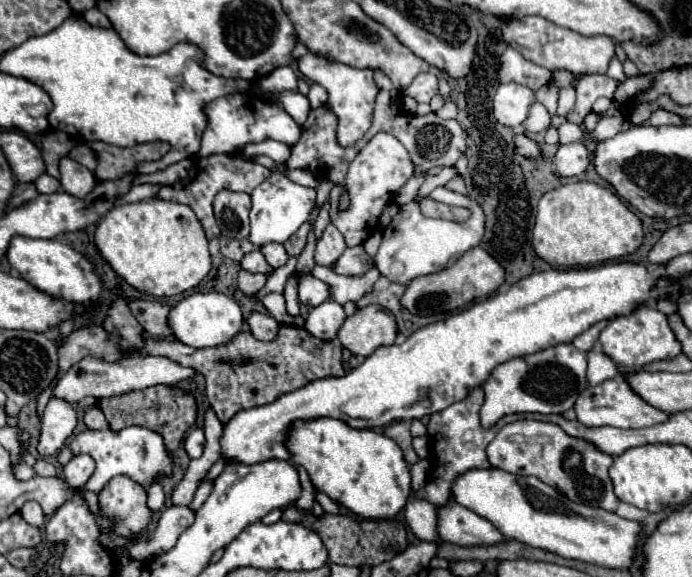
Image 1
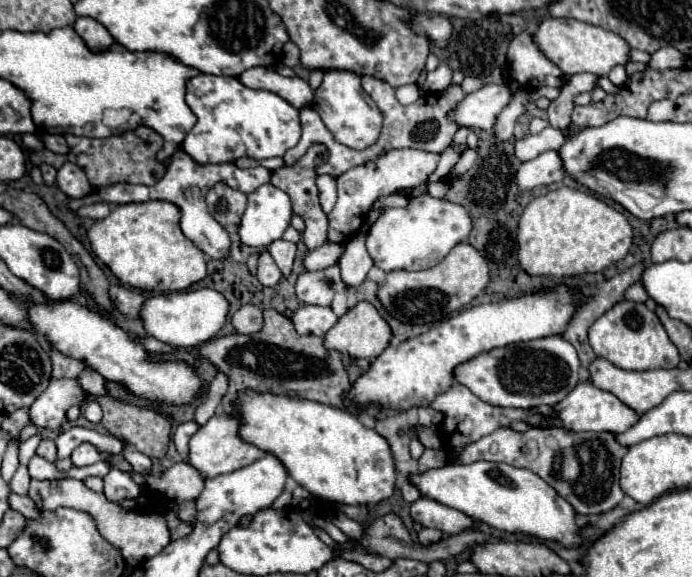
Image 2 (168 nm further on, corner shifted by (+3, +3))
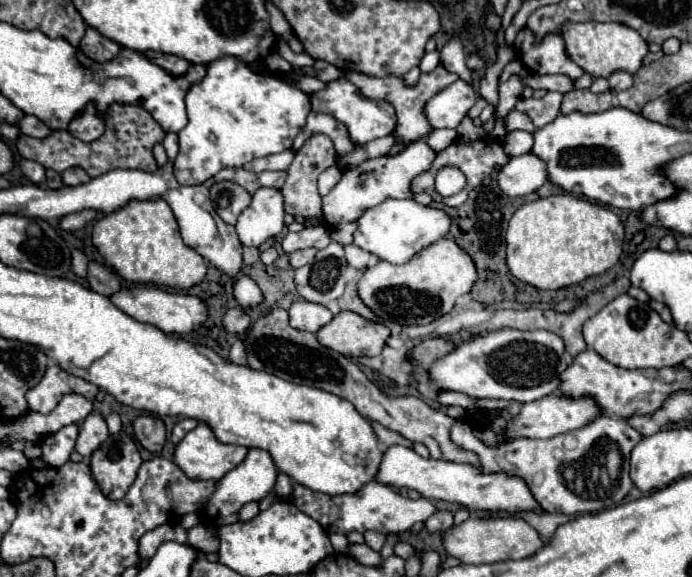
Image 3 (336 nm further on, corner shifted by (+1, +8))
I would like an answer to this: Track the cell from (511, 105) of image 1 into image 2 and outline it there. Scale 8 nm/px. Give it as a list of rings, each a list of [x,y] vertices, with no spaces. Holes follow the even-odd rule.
[[[487,84],[477,92],[467,94],[455,110],[449,112],[449,120],[457,126],[493,130],[497,114],[507,106],[511,100],[509,86]]]

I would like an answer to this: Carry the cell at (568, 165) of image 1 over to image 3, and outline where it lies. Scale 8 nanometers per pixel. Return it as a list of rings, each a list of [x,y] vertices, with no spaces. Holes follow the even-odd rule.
[[[533,153],[511,157],[499,173],[499,189],[509,197],[521,197],[537,191],[547,181],[545,161]]]

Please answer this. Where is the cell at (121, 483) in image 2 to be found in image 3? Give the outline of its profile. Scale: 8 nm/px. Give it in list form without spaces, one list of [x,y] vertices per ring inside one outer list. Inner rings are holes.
[[[109,435],[109,439],[91,455],[91,471],[109,499],[121,499],[141,467],[137,445],[127,435]]]

